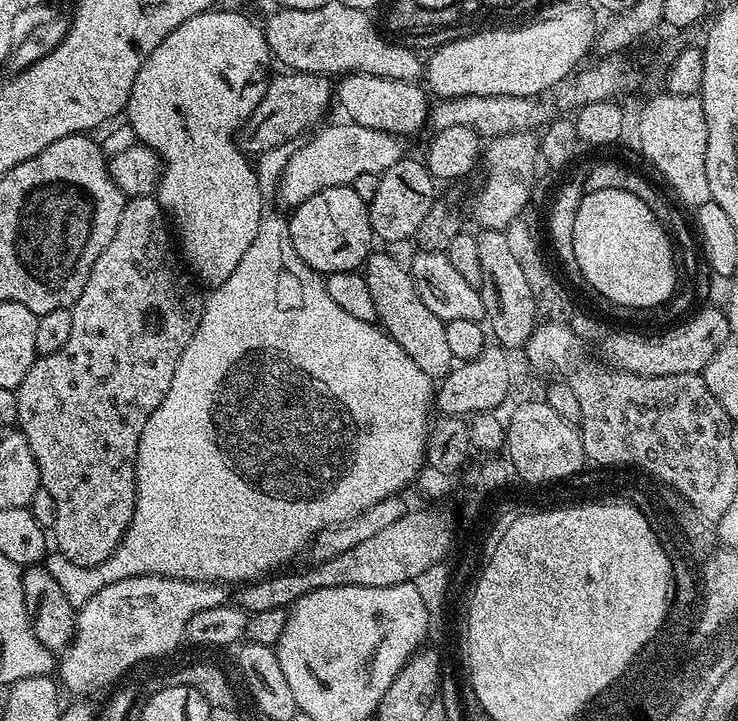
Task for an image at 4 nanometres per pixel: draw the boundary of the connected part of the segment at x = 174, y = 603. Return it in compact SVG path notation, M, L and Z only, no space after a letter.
M135 576L114 582L78 609L72 644L58 660L59 683L72 692L100 688L139 660L164 656L183 645L186 626L198 610L210 610L210 606L222 606L229 600L229 589L219 582L203 584L169 576Z

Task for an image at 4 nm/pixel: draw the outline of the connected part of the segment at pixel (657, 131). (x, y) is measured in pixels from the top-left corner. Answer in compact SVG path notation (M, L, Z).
M661 91L661 96L654 97L641 110L636 136L640 139L641 154L664 175L665 182L672 187L671 195L677 201L680 199L685 209L694 210L711 200L710 178L706 178L706 110L702 110L699 95Z

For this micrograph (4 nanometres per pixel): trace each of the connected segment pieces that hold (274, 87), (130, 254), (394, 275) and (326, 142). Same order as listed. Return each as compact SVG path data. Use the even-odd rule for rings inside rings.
M291 70L281 73L281 76L273 75L269 79L266 94L262 94L262 102L258 102L250 118L239 130L238 143L246 154L259 154L299 141L305 133L317 127L316 122L323 118L324 111L334 104L334 84L329 77Z
M155 195L131 197L125 203L122 218L118 218L118 230L114 230L114 238L110 238L110 246L106 246L106 250L98 254L98 262L94 262L94 270L90 270L90 278L86 278L86 286L82 294L70 309L72 321L70 322L70 338L66 338L66 346L62 346L62 350L54 350L54 354L37 356L26 378L22 378L20 385L14 389L18 398L19 431L23 432L24 437L30 442L30 450L38 462L41 485L46 490L50 490L50 494L54 494L54 502L58 505L58 522L54 522L54 526L50 529L54 537L55 551L61 552L79 568L97 568L102 562L106 562L106 558L110 558L110 554L114 554L114 550L122 542L136 509L136 455L138 442L142 438L142 430L146 430L146 422L150 414L158 410L162 398L166 398L166 390L170 390L170 382L174 382L174 370L178 370L178 362L186 346L190 346L190 338L194 338L194 330L198 330L198 322L202 322L205 297L202 292L200 296L199 290L184 277L185 269L182 264L180 269L179 263L181 264L181 261L174 247L174 236L166 223L166 213L160 207L159 200Z
M379 250L369 255L363 269L366 286L370 286L370 298L374 298L374 310L379 327L388 333L388 337L426 374L433 382L439 382L452 371L454 361L450 354L450 341L446 339L446 322L433 314L422 298L418 298L418 290L414 290L412 273L404 268L392 256Z
M351 122L343 123L332 124L324 129L321 127L312 134L317 136L309 135L299 145L301 148L297 147L293 151L278 185L278 200L285 204L285 209L298 207L302 202L306 202L306 198L314 198L314 194L322 190L330 190L343 184L350 186L354 178L359 178L361 174L380 174L394 166L394 162L401 160L401 137L392 136L382 130L370 130L366 126L358 126Z

